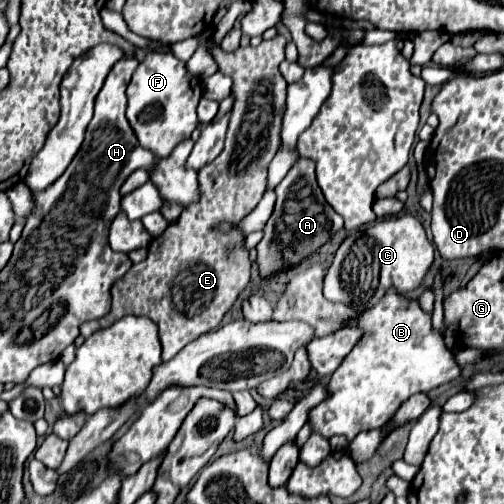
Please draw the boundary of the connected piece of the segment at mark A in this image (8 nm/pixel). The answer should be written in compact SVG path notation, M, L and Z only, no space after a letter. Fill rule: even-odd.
M300 158L286 178L276 186L276 208L264 228L264 238L258 244L258 266L260 274L268 278L270 274L292 266L294 262L300 262L304 256L318 250L322 244L330 240L334 232L342 228L342 218L324 202L322 190L316 184L314 176L314 162L308 158Z

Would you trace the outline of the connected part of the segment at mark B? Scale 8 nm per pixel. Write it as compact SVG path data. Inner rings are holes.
M388 290L372 310L350 324L362 328L364 338L332 374L328 384L332 398L310 412L312 430L324 438L342 434L352 442L360 432L382 428L410 396L428 392L460 376L460 366L446 348L442 332L432 326L432 312L424 312L418 300Z

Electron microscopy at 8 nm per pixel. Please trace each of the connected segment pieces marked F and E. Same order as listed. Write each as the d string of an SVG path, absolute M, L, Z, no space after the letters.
M150 52L136 68L128 90L128 110L126 118L140 142L140 146L154 152L158 158L170 156L176 144L190 138L198 126L196 106L202 98L202 84L198 78L188 74L186 64L174 54Z
M208 32L200 36L200 42L198 42L198 44L202 44L202 46L206 44L206 46L210 48L210 54L212 54L214 60L218 62L220 72L224 72L226 76L230 76L230 78L234 80L234 96L236 96L236 102L234 102L234 108L232 108L232 116L230 116L224 150L222 150L222 154L220 154L212 164L206 164L204 168L198 170L200 200L194 202L194 204L188 204L188 206L186 206L186 212L182 212L180 218L178 218L176 222L172 222L172 224L164 230L162 236L156 238L156 242L158 242L158 252L150 252L150 246L148 246L148 256L146 256L146 260L142 260L142 262L138 262L138 264L132 264L132 268L124 274L124 278L120 278L120 280L112 286L112 298L114 298L114 300L112 300L112 310L110 310L112 318L114 318L114 320L120 320L120 318L124 318L124 316L128 316L128 314L132 314L132 316L148 316L148 318L158 326L158 336L160 336L160 344L162 344L162 360L164 360L164 362L168 362L170 358L174 358L174 356L178 354L178 350L184 348L184 344L196 340L200 334L206 334L206 332L214 330L214 328L220 324L222 316L230 310L230 306L236 302L238 294L244 290L244 286L246 286L248 280L250 280L252 262L250 262L250 258L248 258L248 250L244 248L244 238L246 238L246 234L244 234L242 230L220 232L218 226L224 224L224 222L228 222L228 224L238 224L244 216L248 216L248 214L258 206L262 194L266 192L268 164L270 164L270 160L274 158L274 154L276 154L278 148L280 148L280 126L282 126L282 116L284 116L284 108L286 108L286 106L282 106L282 104L286 104L286 80L282 78L282 74L280 74L280 70L278 70L278 64L284 60L284 46L286 46L286 38L284 38L284 36L276 36L276 38L272 38L272 40L262 40L262 44L256 46L256 48L254 48L254 46L240 46L240 48L234 50L234 52L224 52L224 50L220 50L220 46L218 46L216 42L212 42L212 34L208 34Z

